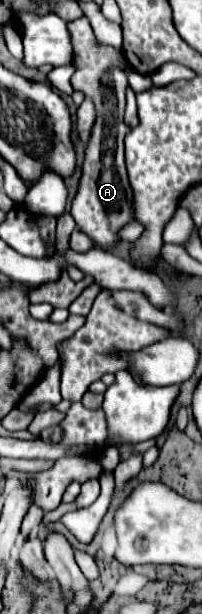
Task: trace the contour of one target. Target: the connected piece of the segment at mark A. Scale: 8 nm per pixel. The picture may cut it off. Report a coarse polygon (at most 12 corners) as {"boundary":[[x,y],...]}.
{"boundary":[[68,23],[74,91],[96,103],[70,215],[96,247],[130,223],[126,65]]}

